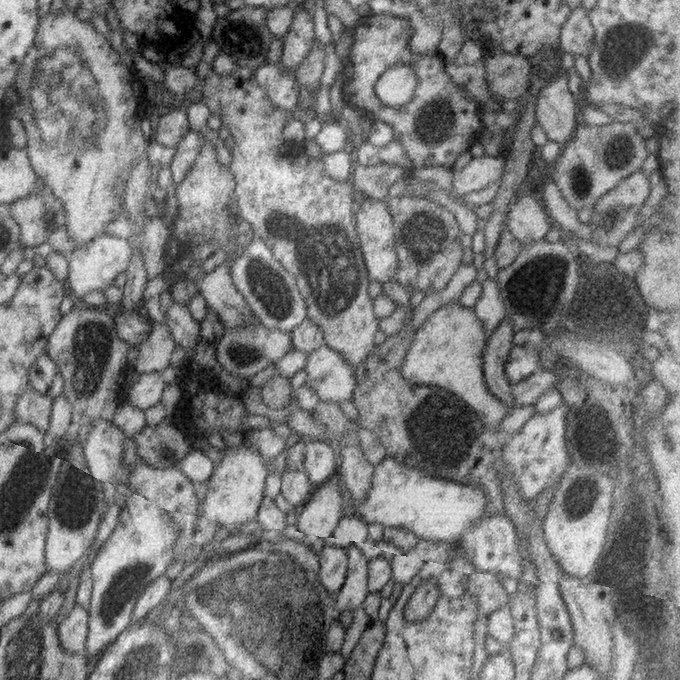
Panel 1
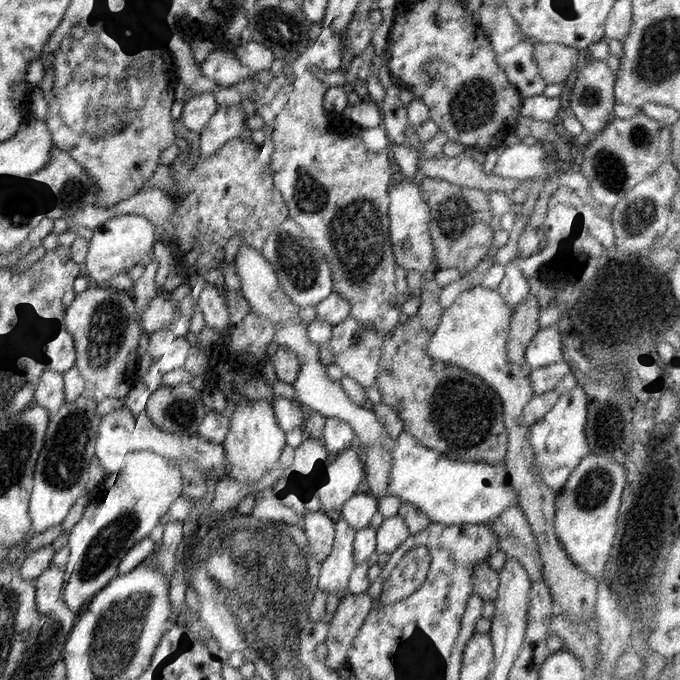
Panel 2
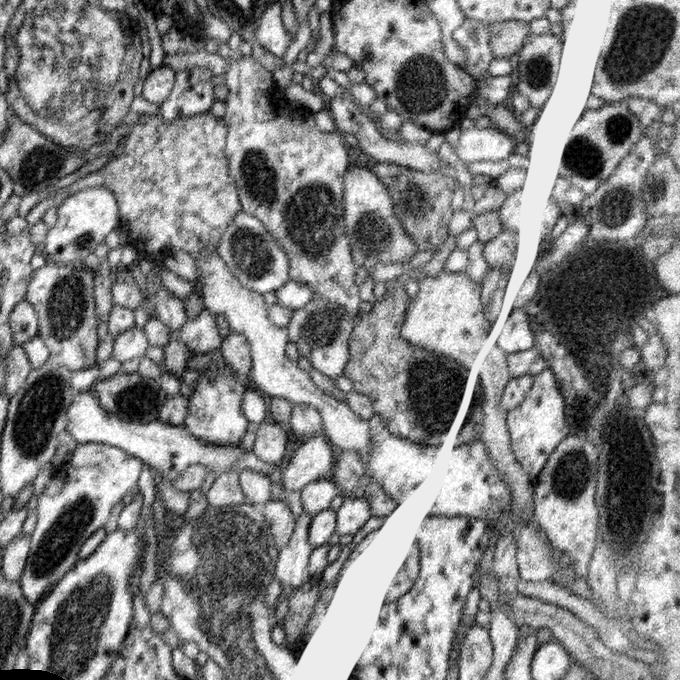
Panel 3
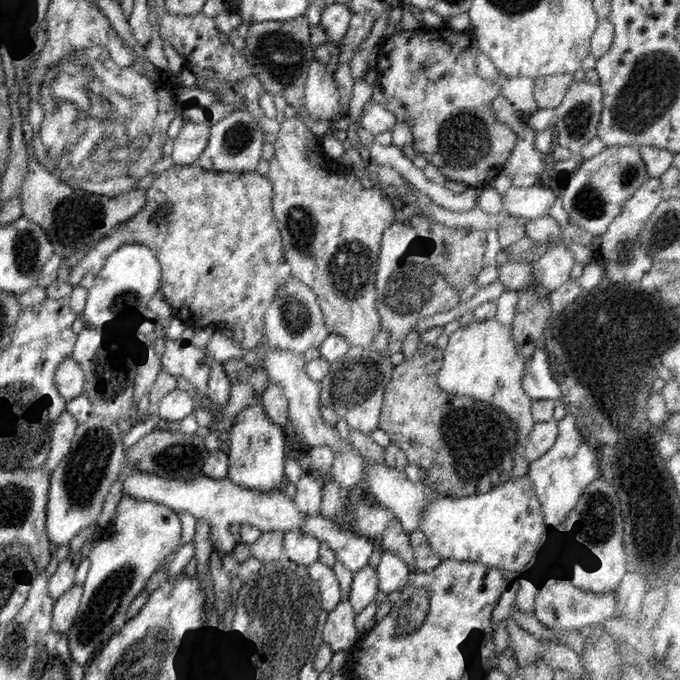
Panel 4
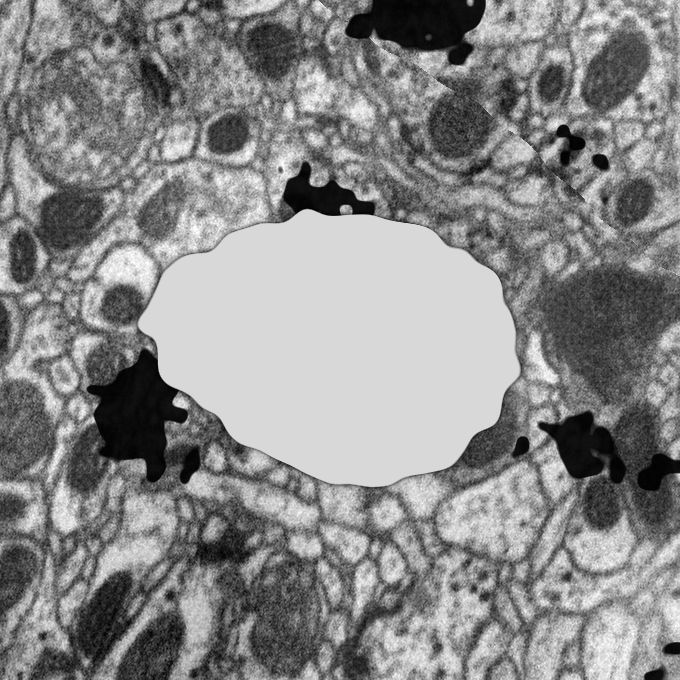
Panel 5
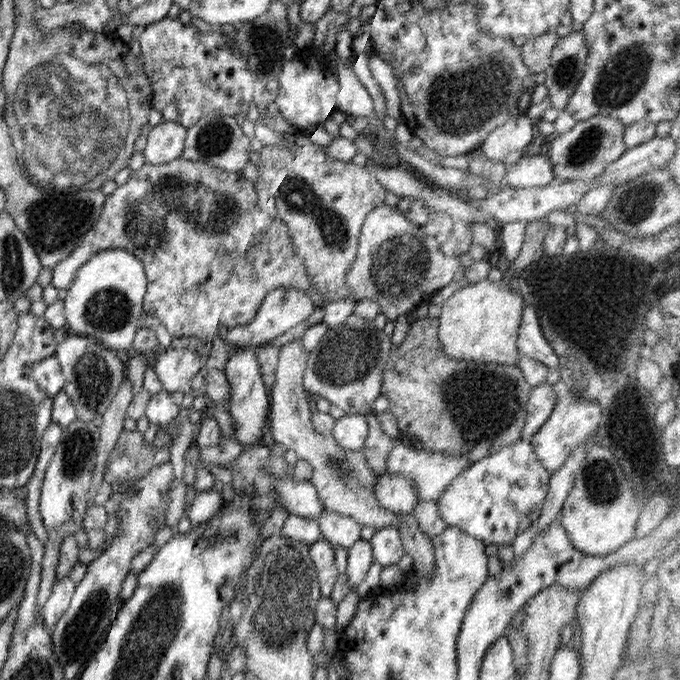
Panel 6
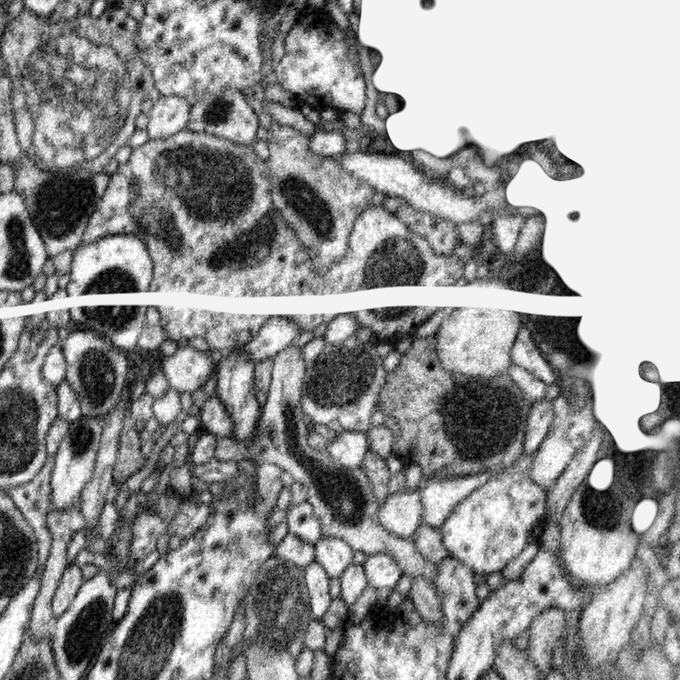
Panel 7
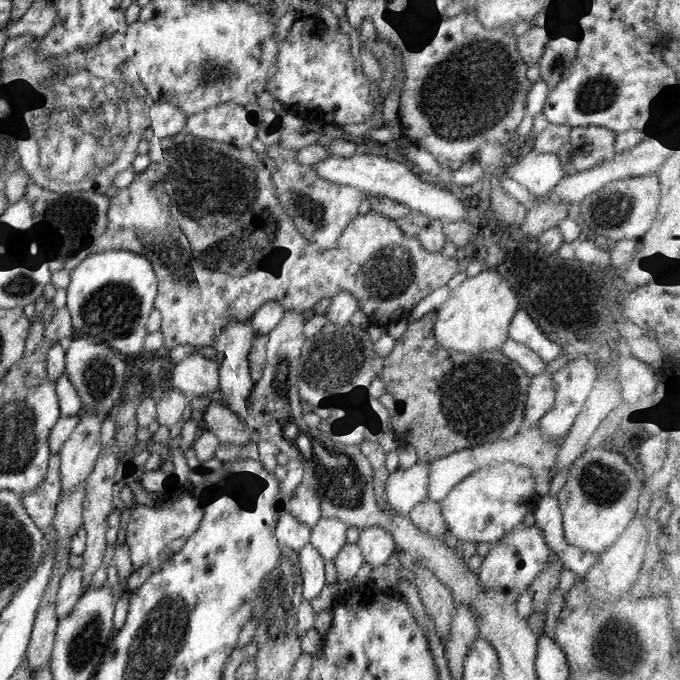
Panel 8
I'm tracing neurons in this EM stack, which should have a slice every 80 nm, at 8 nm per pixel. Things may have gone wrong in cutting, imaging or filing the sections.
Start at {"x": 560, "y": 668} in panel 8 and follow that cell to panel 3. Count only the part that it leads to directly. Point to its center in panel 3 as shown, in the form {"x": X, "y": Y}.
{"x": 551, "y": 661}

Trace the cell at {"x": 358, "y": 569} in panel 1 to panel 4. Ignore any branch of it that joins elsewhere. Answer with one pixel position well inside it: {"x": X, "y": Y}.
{"x": 339, "y": 633}

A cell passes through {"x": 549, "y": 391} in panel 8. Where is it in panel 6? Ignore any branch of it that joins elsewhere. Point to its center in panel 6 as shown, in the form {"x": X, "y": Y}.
{"x": 542, "y": 400}

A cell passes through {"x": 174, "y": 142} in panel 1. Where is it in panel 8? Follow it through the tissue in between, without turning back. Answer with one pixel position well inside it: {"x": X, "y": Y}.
{"x": 162, "y": 120}

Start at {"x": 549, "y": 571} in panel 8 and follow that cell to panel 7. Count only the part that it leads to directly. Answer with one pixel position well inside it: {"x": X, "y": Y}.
{"x": 545, "y": 631}

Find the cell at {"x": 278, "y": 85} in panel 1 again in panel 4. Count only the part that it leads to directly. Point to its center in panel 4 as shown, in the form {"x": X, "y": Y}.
{"x": 322, "y": 100}

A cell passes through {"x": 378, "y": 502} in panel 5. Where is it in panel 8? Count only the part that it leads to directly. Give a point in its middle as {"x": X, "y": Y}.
{"x": 406, "y": 489}

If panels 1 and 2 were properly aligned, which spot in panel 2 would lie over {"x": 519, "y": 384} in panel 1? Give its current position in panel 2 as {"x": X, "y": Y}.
{"x": 539, "y": 373}

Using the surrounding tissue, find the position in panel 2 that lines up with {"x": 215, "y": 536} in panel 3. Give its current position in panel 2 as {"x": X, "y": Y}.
{"x": 257, "y": 550}

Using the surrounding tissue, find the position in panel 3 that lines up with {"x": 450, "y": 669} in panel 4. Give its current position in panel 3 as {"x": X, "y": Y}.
{"x": 439, "y": 627}

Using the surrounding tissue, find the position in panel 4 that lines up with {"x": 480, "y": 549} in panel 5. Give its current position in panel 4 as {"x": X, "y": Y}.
{"x": 477, "y": 561}

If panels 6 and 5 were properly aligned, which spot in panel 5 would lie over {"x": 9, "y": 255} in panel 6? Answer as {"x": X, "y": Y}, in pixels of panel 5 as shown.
{"x": 22, "y": 251}

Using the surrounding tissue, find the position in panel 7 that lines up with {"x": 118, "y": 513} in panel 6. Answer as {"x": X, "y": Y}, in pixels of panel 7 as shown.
{"x": 123, "y": 510}

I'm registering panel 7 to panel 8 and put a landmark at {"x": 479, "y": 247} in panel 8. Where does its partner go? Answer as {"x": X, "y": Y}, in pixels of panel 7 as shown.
{"x": 483, "y": 247}

